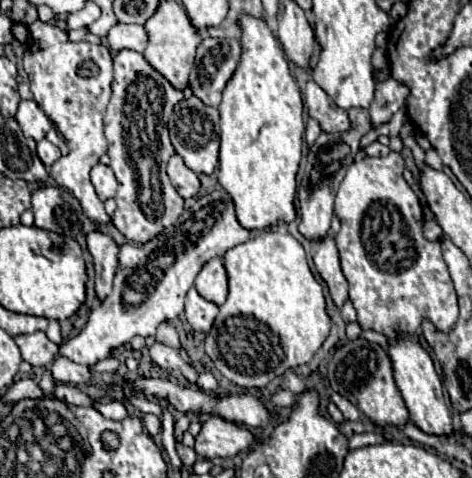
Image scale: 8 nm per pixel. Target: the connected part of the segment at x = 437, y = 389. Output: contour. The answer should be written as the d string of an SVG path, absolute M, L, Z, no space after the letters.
M400 336L400 340L390 342L388 354L390 354L392 364L394 364L396 384L398 384L400 392L402 392L402 398L404 398L406 406L408 406L410 420L420 430L424 430L426 434L434 434L434 436L452 434L454 432L452 416L450 416L448 408L446 408L444 394L442 394L442 382L440 382L440 378L438 378L438 374L434 370L434 364L432 364L432 358L428 356L428 352L416 340Z

